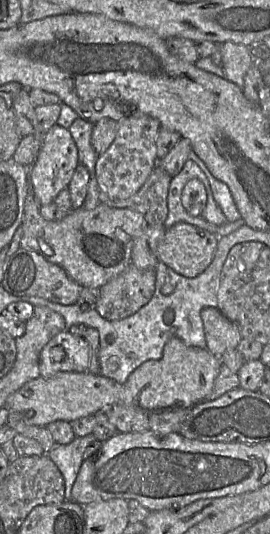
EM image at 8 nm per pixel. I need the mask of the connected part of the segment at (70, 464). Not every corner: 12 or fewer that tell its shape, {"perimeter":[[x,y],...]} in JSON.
{"perimeter":[[93,434],[66,445],[56,444],[47,455],[65,483],[65,500],[84,461]]}

